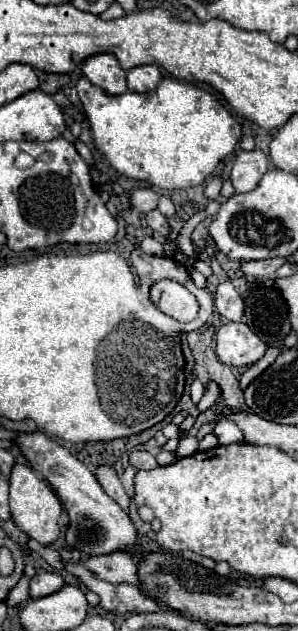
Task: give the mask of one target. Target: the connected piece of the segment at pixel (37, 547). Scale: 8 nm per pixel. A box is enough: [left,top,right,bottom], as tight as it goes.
[27,538,65,570]

